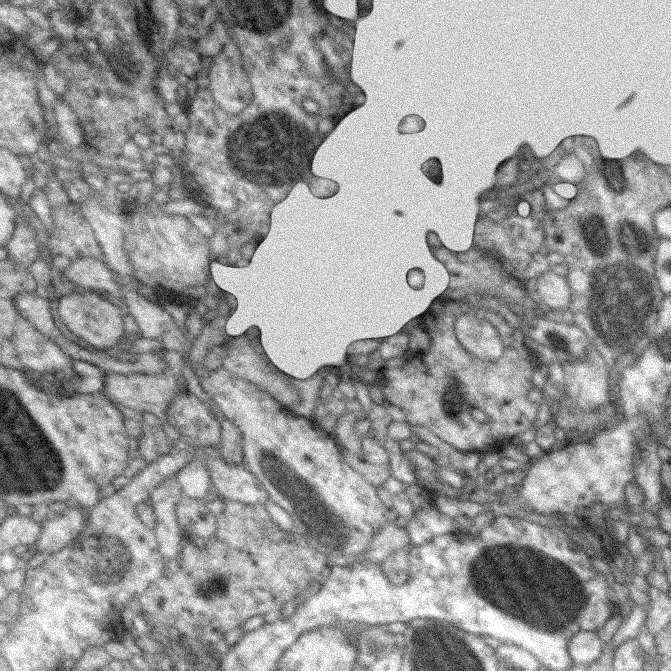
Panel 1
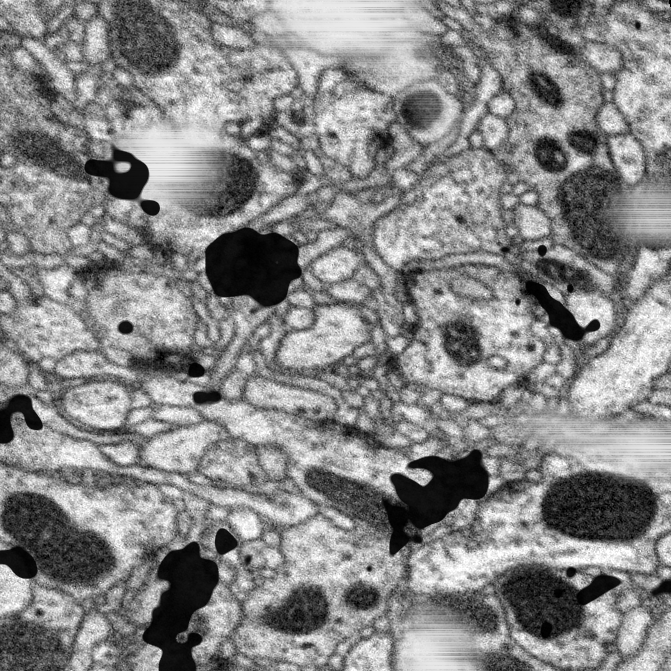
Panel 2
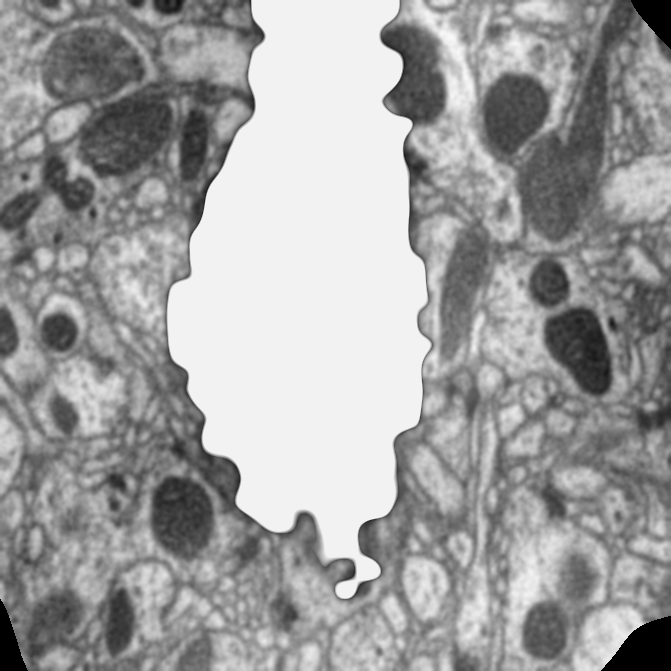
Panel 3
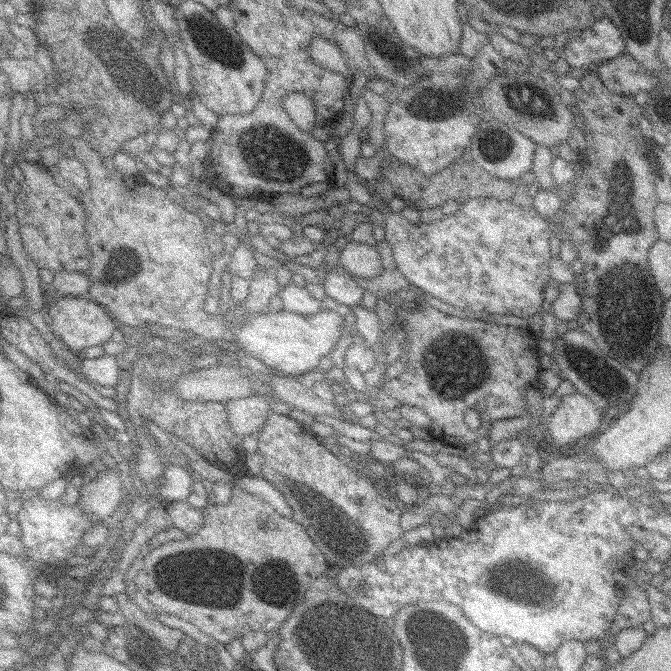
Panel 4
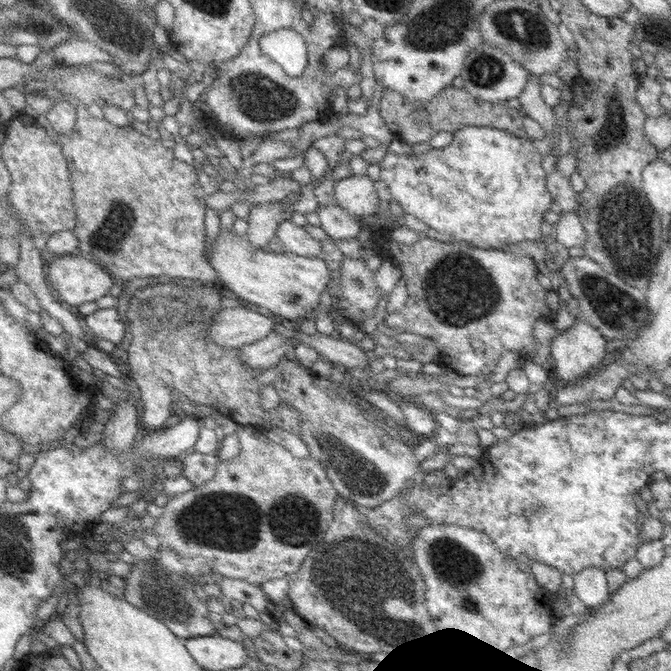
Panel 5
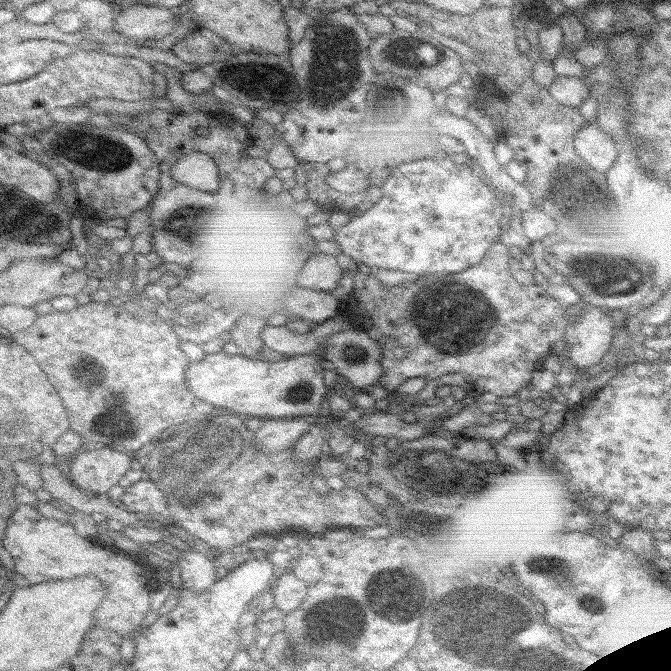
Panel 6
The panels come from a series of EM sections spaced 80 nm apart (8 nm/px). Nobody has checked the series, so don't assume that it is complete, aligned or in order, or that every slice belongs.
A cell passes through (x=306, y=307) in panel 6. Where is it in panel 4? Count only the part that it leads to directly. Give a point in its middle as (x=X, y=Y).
(x=344, y=288)

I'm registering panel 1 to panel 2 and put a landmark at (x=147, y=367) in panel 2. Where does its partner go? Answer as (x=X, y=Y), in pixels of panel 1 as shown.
(x=147, y=302)

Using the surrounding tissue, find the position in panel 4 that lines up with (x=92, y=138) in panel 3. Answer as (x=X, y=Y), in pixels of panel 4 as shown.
(x=641, y=279)

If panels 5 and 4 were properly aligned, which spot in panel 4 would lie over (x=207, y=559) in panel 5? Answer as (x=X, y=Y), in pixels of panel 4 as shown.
(x=187, y=612)

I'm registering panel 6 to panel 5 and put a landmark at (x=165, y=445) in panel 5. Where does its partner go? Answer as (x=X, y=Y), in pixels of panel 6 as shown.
(x=248, y=581)

